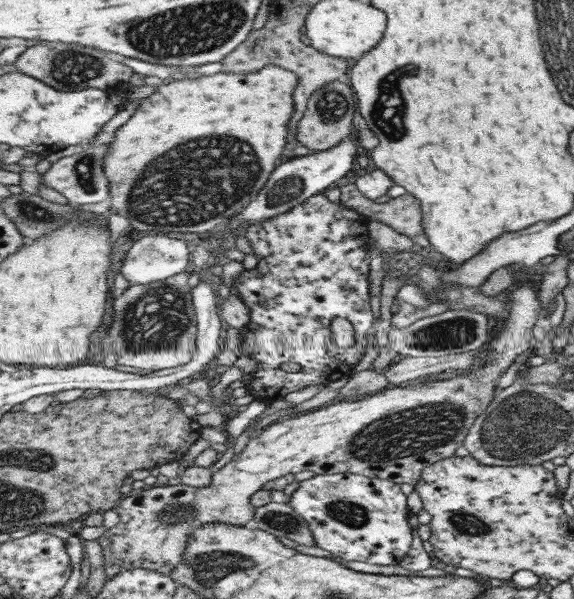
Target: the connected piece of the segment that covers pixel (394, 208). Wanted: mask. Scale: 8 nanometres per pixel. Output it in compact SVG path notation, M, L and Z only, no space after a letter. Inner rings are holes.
M354 183L339 188L343 205L365 214L370 219L386 223L399 233L409 236L417 245L429 247L429 236L423 225L422 201L407 192L381 204L369 201Z

